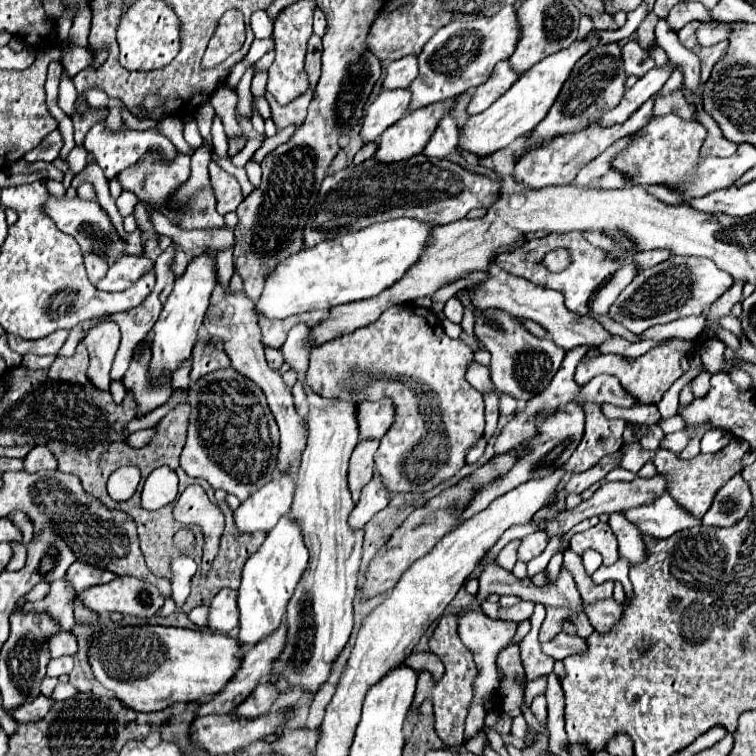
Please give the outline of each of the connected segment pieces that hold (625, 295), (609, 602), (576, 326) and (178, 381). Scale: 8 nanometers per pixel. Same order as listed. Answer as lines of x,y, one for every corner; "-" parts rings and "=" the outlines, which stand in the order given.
672,256
666,262
640,272
620,292
618,300
610,306
608,316
614,322
620,322
630,332
642,334
656,324
666,324
692,314
702,314
732,286
732,282
732,276
724,274
724,270
718,270
716,264
708,258
=
612,598
598,600
594,604
582,602
582,608
584,608
584,614
590,618
592,626
596,628
596,632
608,632
614,626
616,618
620,618
620,614
624,612
624,606
620,606
=
494,260
486,270
488,278
478,284
478,286
468,286
468,290
472,292
472,304
480,310
486,308
500,308
510,312
516,318
528,318
538,322
540,326
544,326
548,330
548,334
552,336
552,340
556,342
556,346
564,348
566,352
576,348
576,346
586,346
590,350
600,348
606,340
610,340
610,334
590,316
578,316
578,314
570,314
570,310
564,310
564,298
560,292
556,290
544,290
540,286
532,286
532,282
524,280
524,278
516,278
508,272
504,272
=
188,360
188,366
184,366
184,370
180,370
180,374
176,374
176,378
172,378
172,394
176,390
188,390
190,386
190,378
188,378
188,370
190,370
190,360

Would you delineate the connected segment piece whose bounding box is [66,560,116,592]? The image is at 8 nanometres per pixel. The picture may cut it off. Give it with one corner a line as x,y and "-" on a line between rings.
74,562
68,572
66,572
68,580
72,582
74,590
80,592
80,590
85,590
90,588
90,586
104,584
104,582
110,582
112,578
116,578
116,574
112,572
106,572
106,570
100,570
100,568
94,568
86,562

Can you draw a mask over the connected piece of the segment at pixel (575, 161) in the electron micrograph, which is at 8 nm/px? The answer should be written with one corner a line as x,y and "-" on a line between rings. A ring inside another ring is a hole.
650,98
640,110
636,110
636,114
632,114
632,118
628,118
628,122
624,122
624,126
610,126
608,130
600,130
598,126
588,126
582,132
552,138
552,142
546,142
544,146
538,146
538,148
530,150
528,154
524,154
516,162
514,180
518,184
522,184
524,188
528,188
528,190
538,190
538,188
544,188
544,186
572,184
572,180
576,178
576,174
580,172
582,166
586,166
590,160
600,156
616,140
620,140
628,134
634,134
640,126
644,126
644,122
648,122
648,118
652,116
652,102
654,102
654,98

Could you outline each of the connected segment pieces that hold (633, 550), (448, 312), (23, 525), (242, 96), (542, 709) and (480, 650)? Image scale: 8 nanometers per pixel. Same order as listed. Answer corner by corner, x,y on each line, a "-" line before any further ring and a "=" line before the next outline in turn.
620,512
610,514
610,522
612,532
618,540
618,548
620,548
620,556
628,558
630,564
640,564
646,560
644,554
644,540
640,538
640,534
636,532
636,526
632,526
=
450,298
450,300
446,302
446,306
444,306
444,316
446,316
446,320
458,324
458,322
462,320
462,314
464,314
464,306
460,304
460,300
458,300
458,298
=
24,512
12,514
10,520
16,522
16,526
20,526
20,530
24,530
24,544
26,544
28,540
32,540
32,536
34,536
34,524
32,524
32,520
30,520
=
254,64
246,66
246,72
240,80
240,84
236,86
236,94
238,94
238,112
244,114
244,116
252,116
252,90
250,90
250,84
252,84
252,76
254,76
=
544,695
537,696
532,700
530,708
534,710
534,716
544,724
546,722
546,698
=
466,610
462,614
458,614
458,634
460,640
474,652
474,662
478,668
478,676
474,680
474,698
472,704
468,708
468,716
466,716
466,738
472,738
478,732
478,728
484,726
484,718
486,718
486,708
484,702
498,692
500,682
496,676
496,656
502,648
506,648
510,644
510,640
514,638
516,626
510,622
502,622
502,620
492,620
486,614
478,612
478,610

